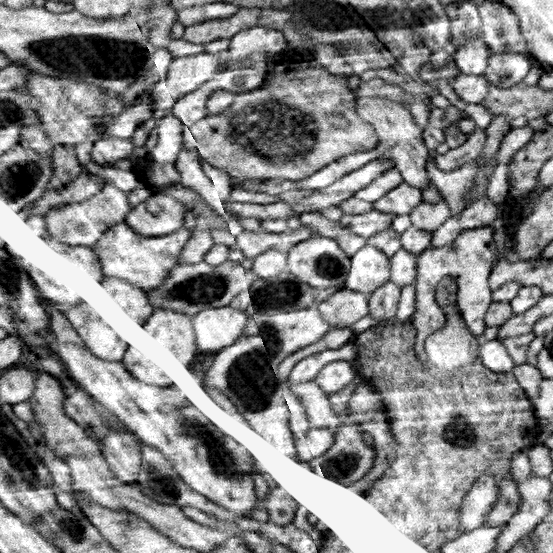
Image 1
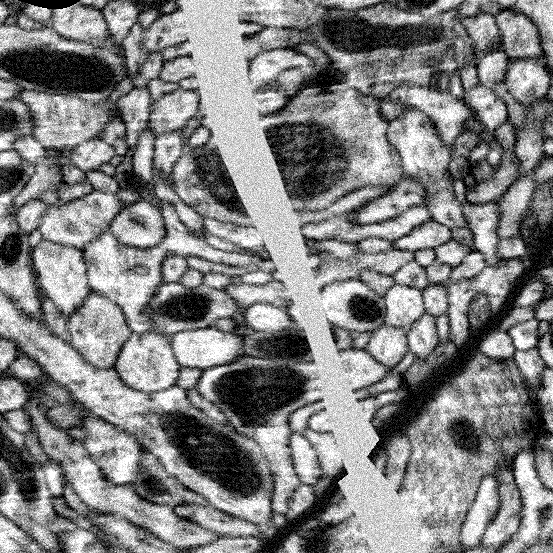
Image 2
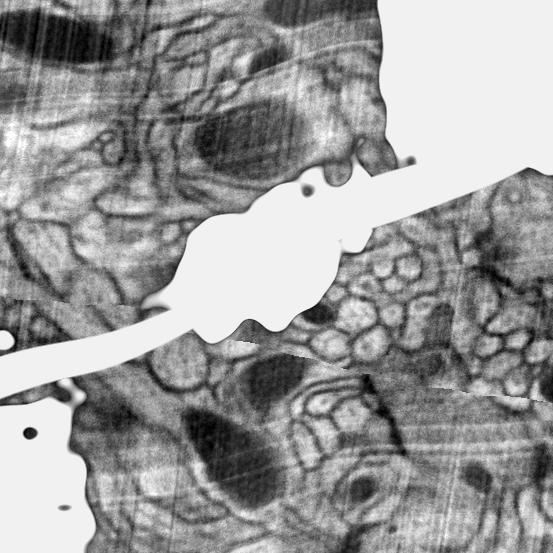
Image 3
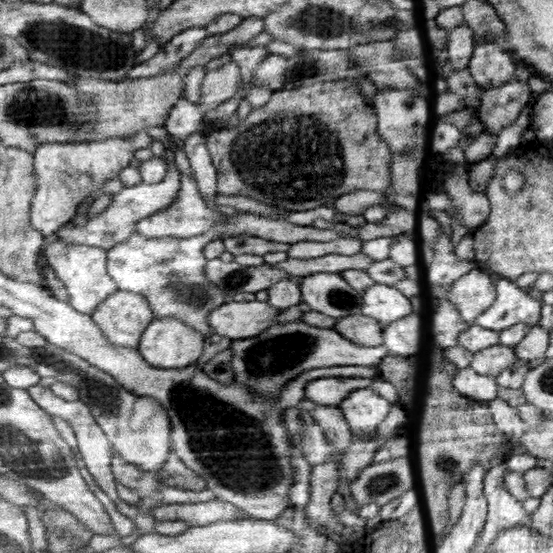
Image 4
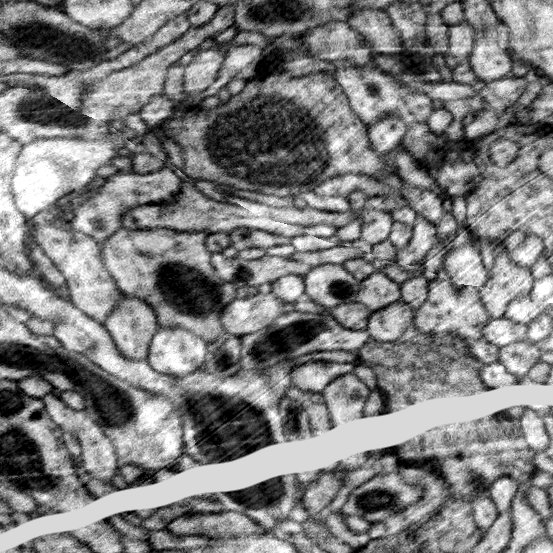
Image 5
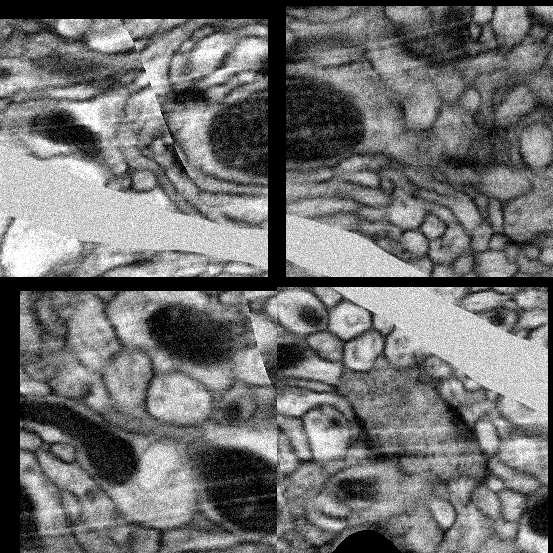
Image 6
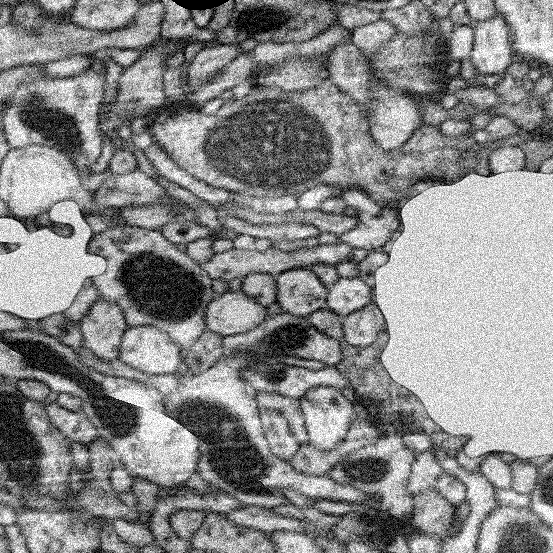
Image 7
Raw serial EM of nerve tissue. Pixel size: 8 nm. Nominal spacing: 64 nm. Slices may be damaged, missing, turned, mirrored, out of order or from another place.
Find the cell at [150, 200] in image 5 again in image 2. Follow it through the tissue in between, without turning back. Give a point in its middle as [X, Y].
[81, 223]

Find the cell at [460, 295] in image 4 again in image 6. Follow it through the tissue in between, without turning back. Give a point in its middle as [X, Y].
[497, 269]

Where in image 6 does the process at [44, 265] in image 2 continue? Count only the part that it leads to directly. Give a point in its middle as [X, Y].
[96, 342]

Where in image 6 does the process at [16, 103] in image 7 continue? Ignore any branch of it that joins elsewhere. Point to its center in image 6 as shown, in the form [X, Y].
[54, 127]

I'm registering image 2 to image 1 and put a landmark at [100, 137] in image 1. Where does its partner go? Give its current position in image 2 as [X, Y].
[82, 141]

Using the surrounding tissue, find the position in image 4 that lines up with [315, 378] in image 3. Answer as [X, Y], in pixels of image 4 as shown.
[316, 362]

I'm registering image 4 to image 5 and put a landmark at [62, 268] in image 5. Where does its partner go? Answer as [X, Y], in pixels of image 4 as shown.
[66, 274]

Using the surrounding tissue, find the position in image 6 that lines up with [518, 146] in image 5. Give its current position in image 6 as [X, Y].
[551, 144]

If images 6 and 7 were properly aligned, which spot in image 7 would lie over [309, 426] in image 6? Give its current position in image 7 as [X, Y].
[306, 408]

